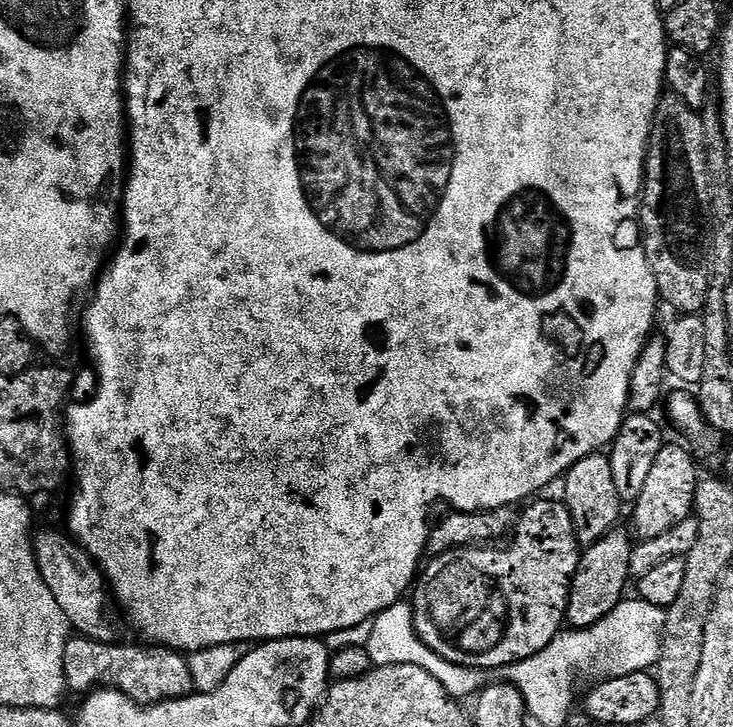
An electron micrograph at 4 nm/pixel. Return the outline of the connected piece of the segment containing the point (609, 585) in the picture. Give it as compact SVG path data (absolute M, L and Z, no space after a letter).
M610 531L580 553L580 561L568 591L566 620L572 628L592 628L625 599L624 587L630 582L630 560L634 544L627 531L618 531Z

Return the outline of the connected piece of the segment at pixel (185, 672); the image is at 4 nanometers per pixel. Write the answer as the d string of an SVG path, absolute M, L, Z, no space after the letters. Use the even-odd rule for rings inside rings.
M76 634L64 644L62 675L67 691L87 693L93 686L107 686L126 694L135 704L161 704L164 700L180 700L193 695L191 674L185 657L167 648L152 646L135 648L132 644L88 640ZM91 684L96 684L92 685ZM89 687L89 688L88 688ZM88 688L88 689L87 689Z

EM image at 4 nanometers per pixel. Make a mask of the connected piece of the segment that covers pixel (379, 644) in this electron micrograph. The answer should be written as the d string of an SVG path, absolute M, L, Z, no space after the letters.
M399 600L373 617L368 630L368 638L364 641L364 647L373 667L396 664L416 665L429 672L453 698L461 698L460 696L475 697L485 687L485 673L481 669L463 668L454 662L446 662L446 658L434 654L434 650L430 650L427 644L421 642L420 636L417 635L413 626L412 607L405 601Z

